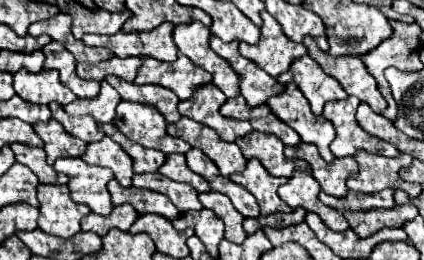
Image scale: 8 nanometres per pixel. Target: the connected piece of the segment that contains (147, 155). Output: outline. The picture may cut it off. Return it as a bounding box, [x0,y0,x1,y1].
[100,124,166,172]

